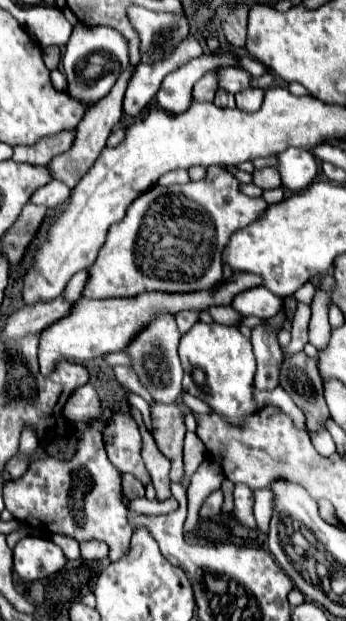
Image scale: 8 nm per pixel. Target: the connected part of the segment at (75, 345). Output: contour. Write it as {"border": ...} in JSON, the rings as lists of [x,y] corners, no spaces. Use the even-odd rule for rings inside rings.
{"border":[[[234,273],[232,279],[222,281],[212,291],[198,291],[198,293],[142,293],[130,299],[78,299],[70,313],[58,321],[54,321],[48,329],[40,333],[38,345],[38,359],[42,375],[52,375],[54,367],[60,359],[84,363],[88,359],[100,357],[104,353],[122,351],[160,311],[178,313],[184,309],[198,309],[204,311],[210,305],[230,305],[234,295],[244,289],[262,285],[262,279],[252,273]]]}

